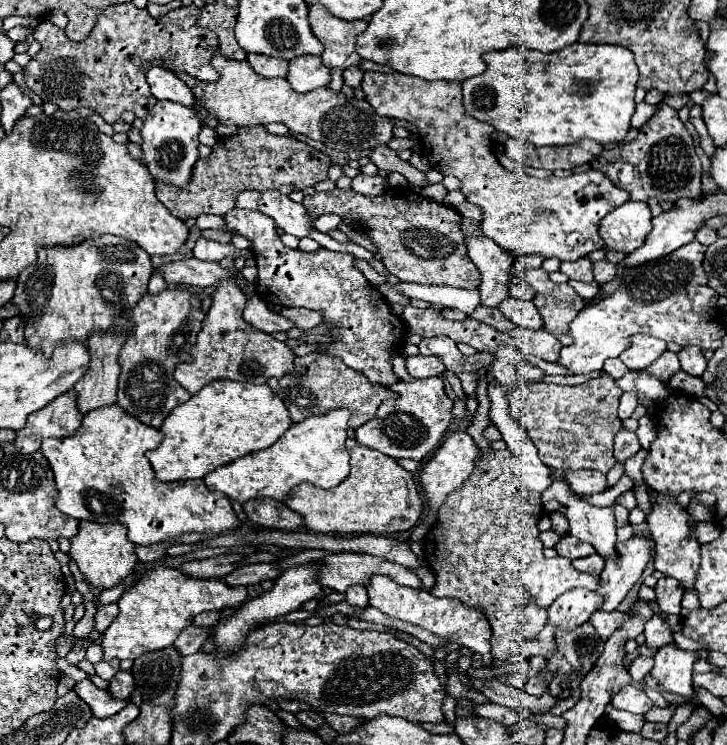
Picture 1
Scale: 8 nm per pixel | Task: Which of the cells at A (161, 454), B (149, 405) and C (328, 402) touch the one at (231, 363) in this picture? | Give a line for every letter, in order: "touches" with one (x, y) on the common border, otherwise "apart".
A: touches (228, 379)
B: touches (183, 363)
C: touches (278, 377)

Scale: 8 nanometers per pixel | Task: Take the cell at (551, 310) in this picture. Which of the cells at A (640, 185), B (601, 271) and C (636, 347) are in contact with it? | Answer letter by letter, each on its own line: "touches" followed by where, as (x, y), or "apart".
A: apart
B: apart
C: apart

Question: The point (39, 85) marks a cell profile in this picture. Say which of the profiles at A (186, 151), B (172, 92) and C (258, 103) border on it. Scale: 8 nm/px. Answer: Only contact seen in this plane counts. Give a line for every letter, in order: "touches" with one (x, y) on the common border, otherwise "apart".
A: touches (149, 110)
B: touches (149, 87)
C: touches (212, 68)

